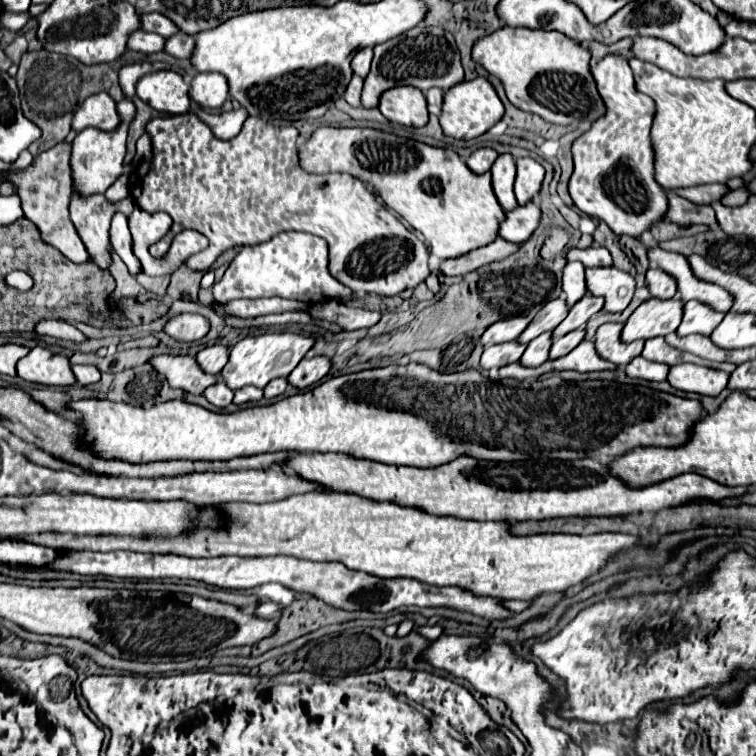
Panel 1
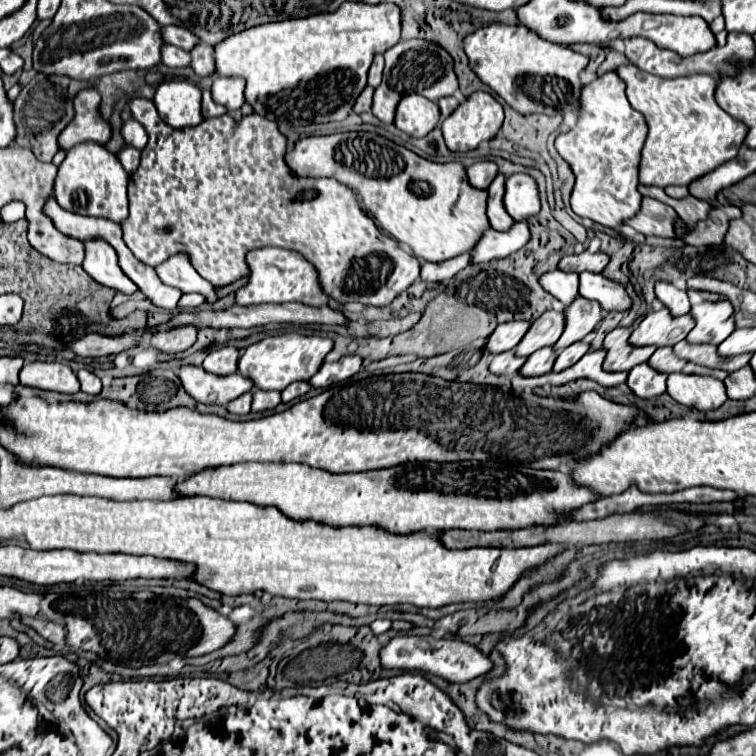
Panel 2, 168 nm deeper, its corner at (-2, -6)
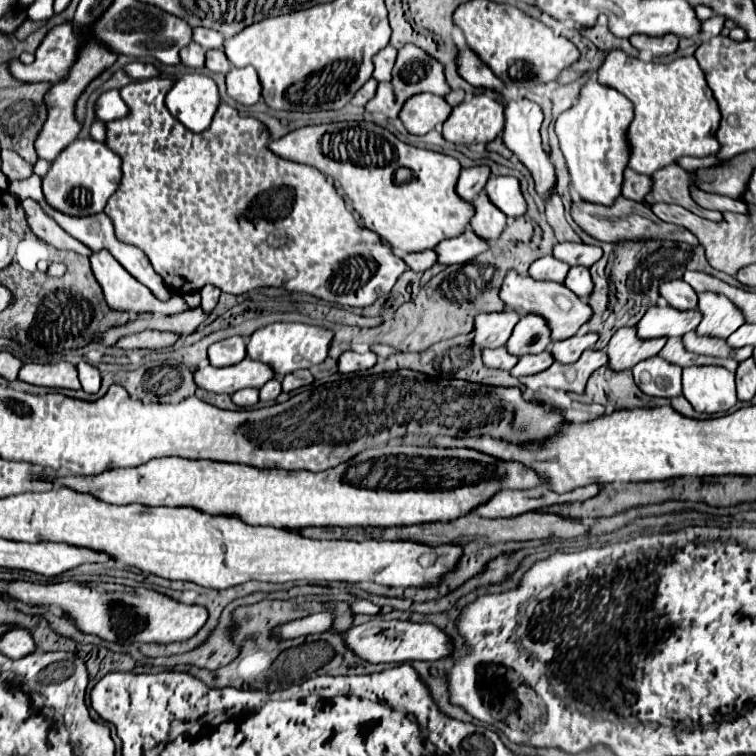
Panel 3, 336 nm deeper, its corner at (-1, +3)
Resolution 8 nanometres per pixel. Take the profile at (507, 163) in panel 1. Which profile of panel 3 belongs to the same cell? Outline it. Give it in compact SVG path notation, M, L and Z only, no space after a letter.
M483 191L473 201L473 207L475 215L469 221L469 227L473 229L473 233L477 233L477 237L483 237L485 241L493 243L503 233L507 217L495 205L491 205L491 201Z

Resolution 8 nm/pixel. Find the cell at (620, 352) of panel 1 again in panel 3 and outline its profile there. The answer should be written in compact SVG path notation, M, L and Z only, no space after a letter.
M623 327L611 337L611 341L607 345L609 367L613 371L633 369L633 365L637 365L639 361L645 361L649 357L659 355L665 341L667 341L665 337L643 341L637 337L635 327Z

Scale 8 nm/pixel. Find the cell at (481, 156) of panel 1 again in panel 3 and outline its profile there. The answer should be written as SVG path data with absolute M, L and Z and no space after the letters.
M481 165L481 167L471 167L471 169L463 169L457 181L457 195L465 201L473 201L477 197L477 193L485 187L489 179L489 167Z

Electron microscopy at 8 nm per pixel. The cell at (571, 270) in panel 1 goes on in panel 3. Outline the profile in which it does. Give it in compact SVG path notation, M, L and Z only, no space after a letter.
M541 257L537 259L531 267L529 267L529 275L533 279L547 279L547 281L557 281L563 283L565 275L569 271L569 265L565 265L563 261L555 259L555 257Z

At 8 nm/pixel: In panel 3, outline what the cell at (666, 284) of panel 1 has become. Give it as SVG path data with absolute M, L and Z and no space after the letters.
M667 281L659 287L659 293L663 299L667 299L667 303L679 311L689 311L693 307L697 307L697 293L683 281Z

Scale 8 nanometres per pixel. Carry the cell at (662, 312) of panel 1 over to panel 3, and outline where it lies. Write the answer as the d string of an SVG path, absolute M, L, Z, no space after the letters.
M655 305L637 323L637 335L641 339L683 337L685 333L697 329L699 321L701 321L701 313L697 309L677 311L669 305L665 305L665 307Z

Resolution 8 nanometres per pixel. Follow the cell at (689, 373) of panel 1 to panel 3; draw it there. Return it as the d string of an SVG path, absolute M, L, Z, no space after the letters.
M685 367L683 395L699 413L729 411L737 403L735 373L725 367Z

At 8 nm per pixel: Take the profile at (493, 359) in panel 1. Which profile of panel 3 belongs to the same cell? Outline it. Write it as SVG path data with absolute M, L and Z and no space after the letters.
M505 347L497 349L483 349L483 363L491 369L501 369L501 371L511 371L517 365L517 357L509 355Z

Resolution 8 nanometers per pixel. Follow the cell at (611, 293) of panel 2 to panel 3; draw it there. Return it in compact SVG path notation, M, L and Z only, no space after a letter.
M571 267L563 285L573 293L577 293L577 297L583 297L583 301L587 301L589 293L593 291L593 281L587 267Z

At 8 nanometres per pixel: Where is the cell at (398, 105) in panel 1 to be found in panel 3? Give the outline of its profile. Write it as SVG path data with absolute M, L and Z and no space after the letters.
M421 93L405 101L399 117L405 129L413 135L425 135L437 125L445 123L451 115L451 105L437 95Z

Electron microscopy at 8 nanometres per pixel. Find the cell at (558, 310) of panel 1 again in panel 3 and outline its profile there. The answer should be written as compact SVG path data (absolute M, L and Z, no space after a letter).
M525 315L515 325L509 341L505 343L505 349L515 357L523 357L523 355L537 355L545 351L549 343L551 337L547 323L537 315Z

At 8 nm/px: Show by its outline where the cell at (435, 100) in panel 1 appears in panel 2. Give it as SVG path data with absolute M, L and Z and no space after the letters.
M446 96L446 98L442 98L440 102L438 102L438 106L440 106L440 118L444 120L448 114L452 114L454 112L454 108L458 106L458 98L456 96Z

